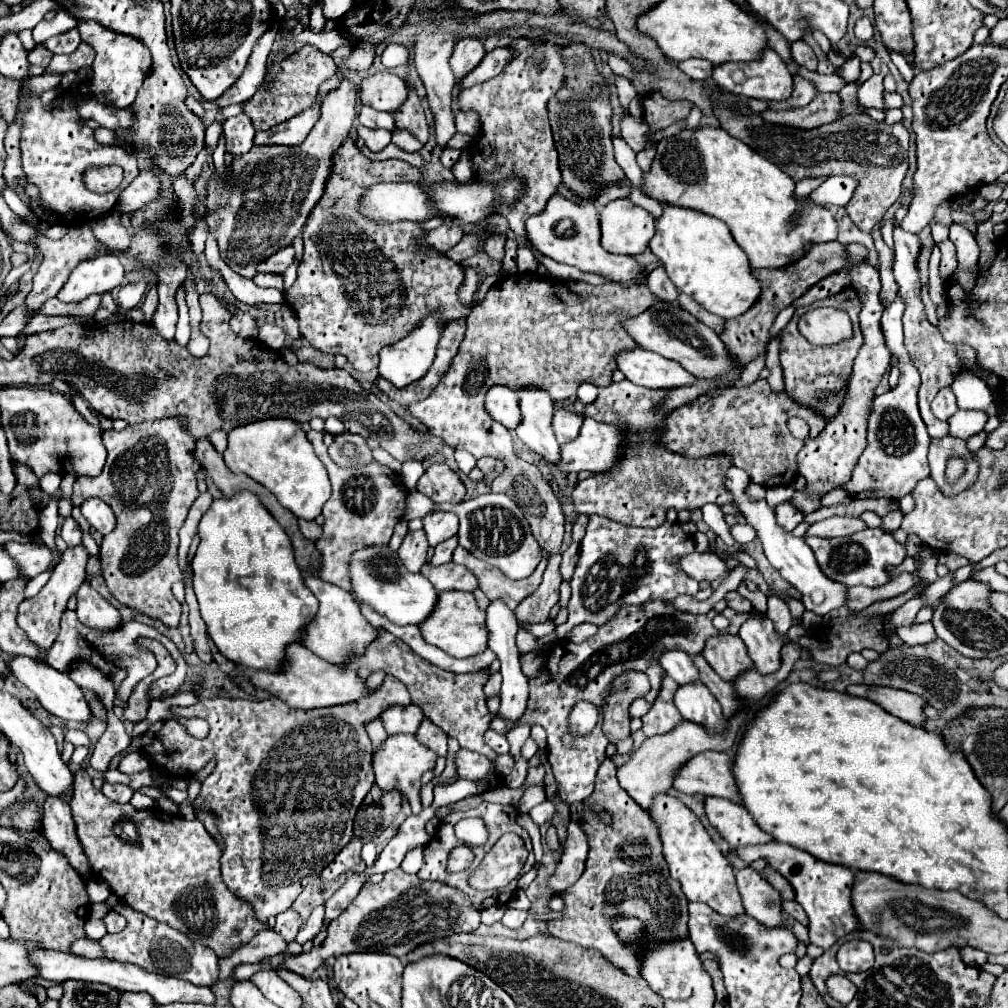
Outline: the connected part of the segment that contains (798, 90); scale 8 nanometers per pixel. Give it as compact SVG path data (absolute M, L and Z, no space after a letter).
M793 75L793 93L791 93L791 97L787 101L771 101L767 109L769 111L777 111L777 109L805 107L805 105L809 105L815 99L817 93L819 91L817 91L817 87L811 81L803 79L801 75Z

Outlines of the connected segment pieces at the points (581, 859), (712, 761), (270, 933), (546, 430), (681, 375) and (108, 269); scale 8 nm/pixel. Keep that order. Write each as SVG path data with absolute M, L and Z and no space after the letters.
M571 821L567 825L567 841L561 851L559 865L549 879L551 889L555 893L567 891L581 877L581 871L583 871L585 859L587 859L587 851L589 851L589 845L587 845L587 837L585 837L581 825L577 821Z
M705 751L693 757L685 769L677 773L673 787L681 793L701 793L741 803L727 753Z
M263 929L259 931L249 943L239 947L233 955L221 959L221 979L231 977L233 967L239 963L257 963L267 955L277 955L287 949L287 941L273 929Z
M521 387L515 393L521 409L521 423L515 429L517 437L535 453L543 455L543 459L555 463L559 459L559 443L551 429L555 405L549 393L541 387Z
M641 347L625 349L615 355L617 369L635 385L649 389L669 389L695 383L695 377L679 363L669 361L657 353L649 353Z
M99 255L77 265L71 271L65 287L61 287L61 291L57 293L57 297L65 303L81 301L93 293L107 293L119 287L123 283L123 277L123 265L115 255Z

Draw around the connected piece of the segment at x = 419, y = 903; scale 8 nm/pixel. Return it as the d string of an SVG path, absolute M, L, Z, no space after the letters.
M397 867L387 871L381 883L365 883L361 887L349 907L327 925L327 939L321 943L321 947L313 947L309 953L291 957L281 967L303 977L311 977L311 973L323 967L327 961L357 951L391 953L403 957L413 951L413 947L429 939L451 935L453 931L471 933L479 927L479 923L479 911L465 893L441 881L423 881L417 875L409 875Z

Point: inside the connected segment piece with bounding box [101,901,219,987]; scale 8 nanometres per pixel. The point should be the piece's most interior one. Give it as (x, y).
(157, 947)

